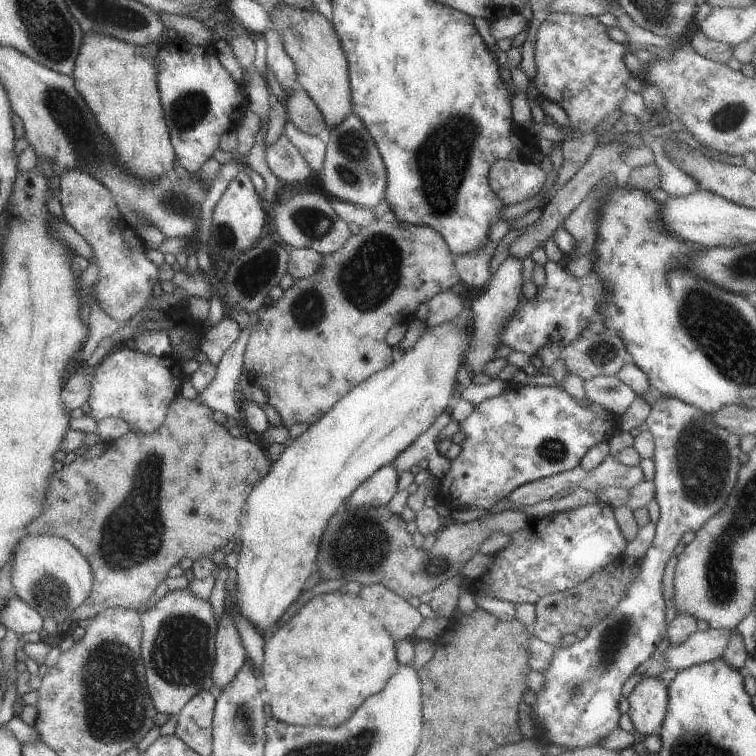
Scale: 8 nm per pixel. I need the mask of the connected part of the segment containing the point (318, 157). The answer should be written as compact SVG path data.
M286 121L281 133L297 148L301 158L305 160L313 172L317 172L321 168L326 151L323 137L302 133L291 121Z

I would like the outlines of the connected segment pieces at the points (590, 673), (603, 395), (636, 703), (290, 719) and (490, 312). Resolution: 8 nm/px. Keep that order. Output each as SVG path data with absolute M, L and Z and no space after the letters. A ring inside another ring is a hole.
M657 394L652 398L652 404L649 406L649 412L647 418L642 422L641 428L647 429L652 434L652 439L654 440L654 451L652 457L650 458L654 464L654 474L652 483L654 484L654 499L658 504L659 518L655 522L654 536L651 540L649 547L647 548L644 555L639 558L638 567L636 573L632 580L626 586L626 593L618 600L618 603L602 618L599 622L594 623L587 629L587 634L584 638L580 640L574 640L570 646L560 646L560 644L555 645L555 650L551 655L551 658L547 662L547 666L539 671L541 676L543 676L543 686L534 692L535 702L530 705L530 713L534 718L534 725L536 726L536 736L535 739L539 740L543 745L555 744L561 746L561 748L575 749L577 747L586 747L599 745L598 742L607 736L611 730L617 727L617 720L619 720L620 713L617 710L617 702L621 698L621 686L631 674L635 673L635 668L639 666L644 660L647 660L649 656L654 653L657 643L665 636L665 606L667 605L663 600L661 595L661 575L663 574L663 568L665 562L669 560L669 557L673 553L673 548L675 544L679 542L679 539L687 531L695 532L706 520L709 520L714 514L717 514L721 510L721 507L725 504L728 494L733 488L736 474L740 463L737 460L737 456L740 454L738 437L718 426L715 426L710 421L710 414L705 414L702 410L691 406L690 404L683 403L679 399L674 399L673 397L666 397L665 395Z
M595 375L583 379L585 399L618 417L627 410L635 398L635 393L615 375Z
M657 677L642 678L627 696L627 716L639 734L657 732L664 719L667 703L667 687Z
M325 592L313 596L264 642L261 678L270 696L266 713L290 725L336 727L368 696L377 694L395 672L395 643L382 620L365 610L357 595Z
M507 255L497 270L488 278L485 292L471 302L469 310L472 315L472 341L464 354L462 366L470 372L472 377L482 373L485 364L494 358L495 352L500 347L498 335L514 313L521 285L521 261Z

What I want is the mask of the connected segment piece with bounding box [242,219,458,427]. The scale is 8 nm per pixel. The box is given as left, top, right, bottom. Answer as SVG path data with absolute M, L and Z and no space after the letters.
M375 219L365 226L359 227L357 234L352 234L341 248L331 254L322 256L319 270L311 276L294 279L292 285L284 290L281 297L275 301L266 301L257 310L257 322L251 327L248 340L242 354L242 372L247 379L264 393L266 402L273 406L283 426L288 427L295 423L308 422L311 424L322 414L325 414L345 393L348 393L356 384L364 381L371 374L387 366L393 359L391 347L385 343L385 333L396 324L408 324L415 319L415 309L420 302L426 303L435 293L443 292L458 281L457 271L454 267L454 256L447 248L445 241L438 232L425 225L410 225L396 220L384 222Z

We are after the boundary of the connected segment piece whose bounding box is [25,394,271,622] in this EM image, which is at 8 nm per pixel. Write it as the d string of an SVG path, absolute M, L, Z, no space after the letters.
M176 394L175 398L166 408L165 420L152 433L141 433L133 430L127 431L119 438L112 440L102 450L99 456L94 456L85 460L82 456L75 457L68 466L57 465L46 488L44 501L40 504L39 514L29 521L29 526L25 526L26 535L53 535L64 538L70 542L85 558L92 572L92 585L89 594L81 604L70 611L66 620L75 622L77 620L93 618L97 613L107 607L123 607L126 609L142 610L149 603L151 592L165 580L166 572L181 558L189 558L191 561L201 557L211 557L217 550L225 546L227 542L233 540L237 534L238 518L242 511L246 495L253 487L267 474L271 462L265 453L264 447L252 436L245 434L243 437L231 437L222 424L213 421L211 409L201 404L195 397L184 399Z

